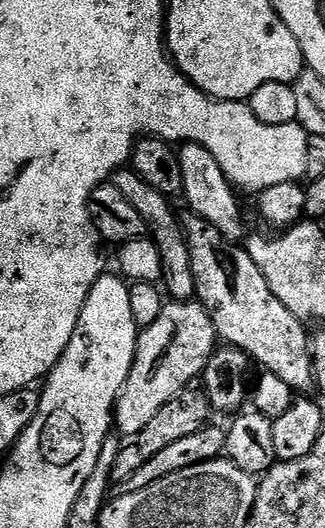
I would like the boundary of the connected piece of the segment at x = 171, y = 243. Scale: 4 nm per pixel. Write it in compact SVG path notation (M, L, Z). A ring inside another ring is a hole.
M131 169L117 171L110 182L118 188L122 197L126 197L126 201L130 201L130 205L134 205L134 209L138 209L138 213L142 213L144 220L150 224L151 238L155 239L157 245L160 246L164 262L163 290L176 301L195 300L196 282L190 265L188 237L184 234L184 228L178 215L176 219L171 205L168 204L171 203L169 196L158 193L158 189L154 189L154 185L146 185L146 181L142 181L142 177L138 177L138 173Z

